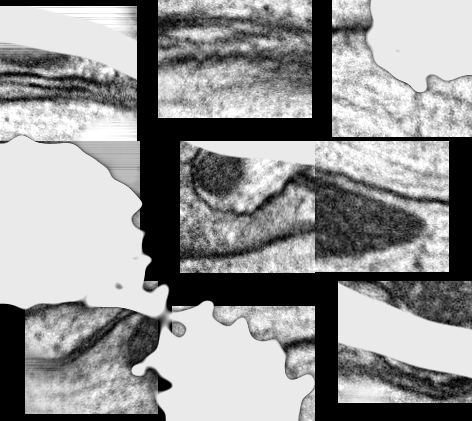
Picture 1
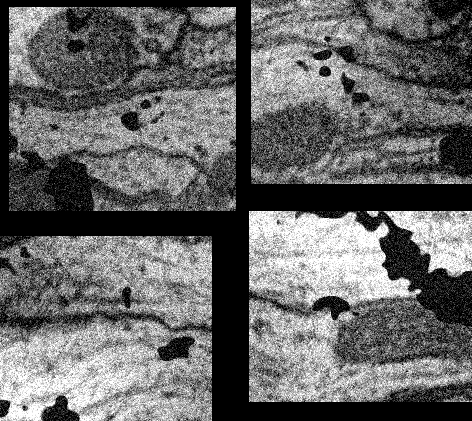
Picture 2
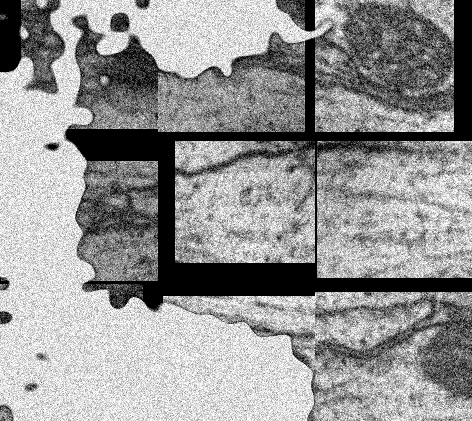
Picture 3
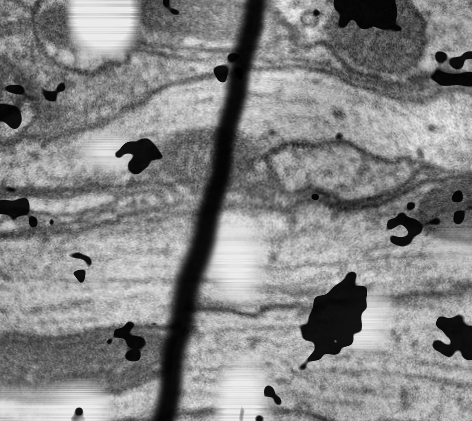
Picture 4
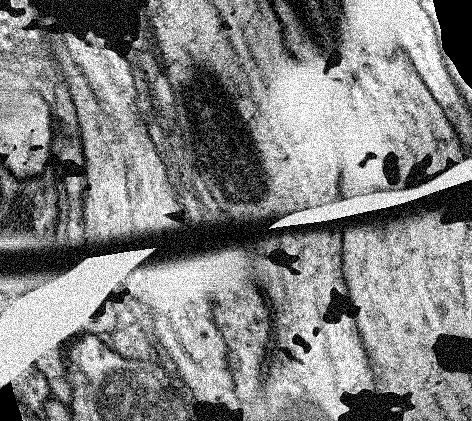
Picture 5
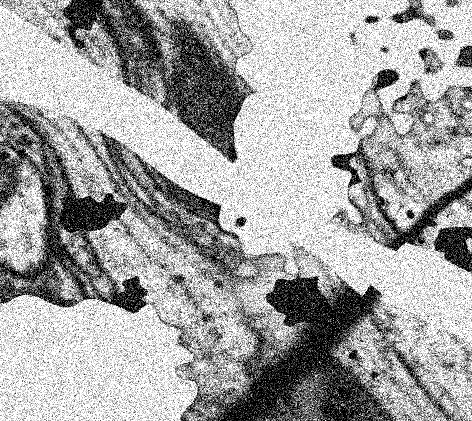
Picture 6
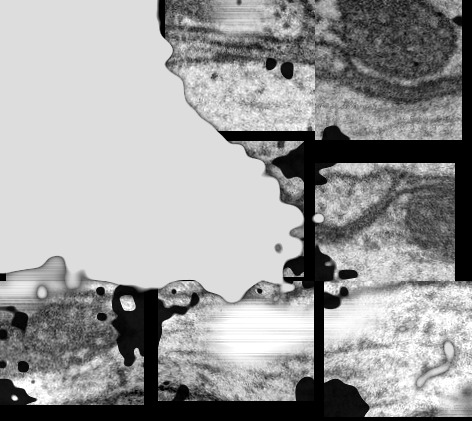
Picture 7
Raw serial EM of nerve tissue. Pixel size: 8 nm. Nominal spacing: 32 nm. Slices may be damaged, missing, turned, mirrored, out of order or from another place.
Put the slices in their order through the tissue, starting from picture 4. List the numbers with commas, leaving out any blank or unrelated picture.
4, 2, 7, 1, 3, 5, 6

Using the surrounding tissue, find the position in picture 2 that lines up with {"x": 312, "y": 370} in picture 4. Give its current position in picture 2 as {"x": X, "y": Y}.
{"x": 121, "y": 395}

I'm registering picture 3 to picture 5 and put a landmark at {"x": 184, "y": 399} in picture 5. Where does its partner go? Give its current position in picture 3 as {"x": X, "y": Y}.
{"x": 406, "y": 99}

